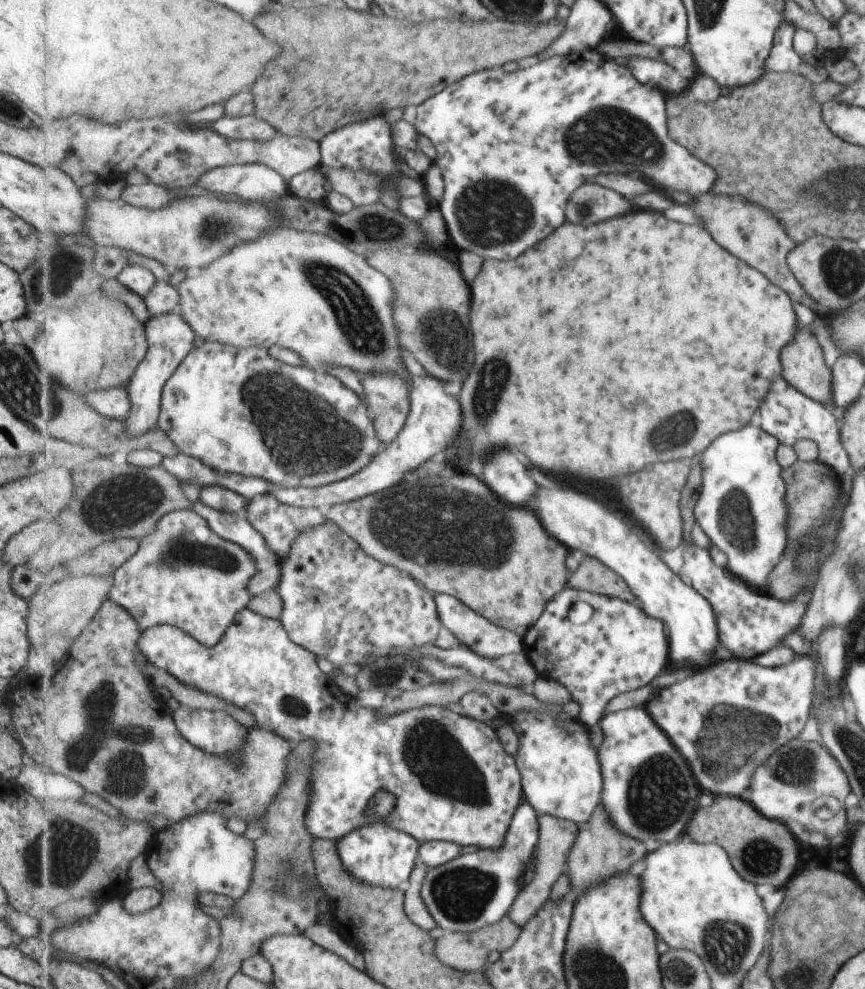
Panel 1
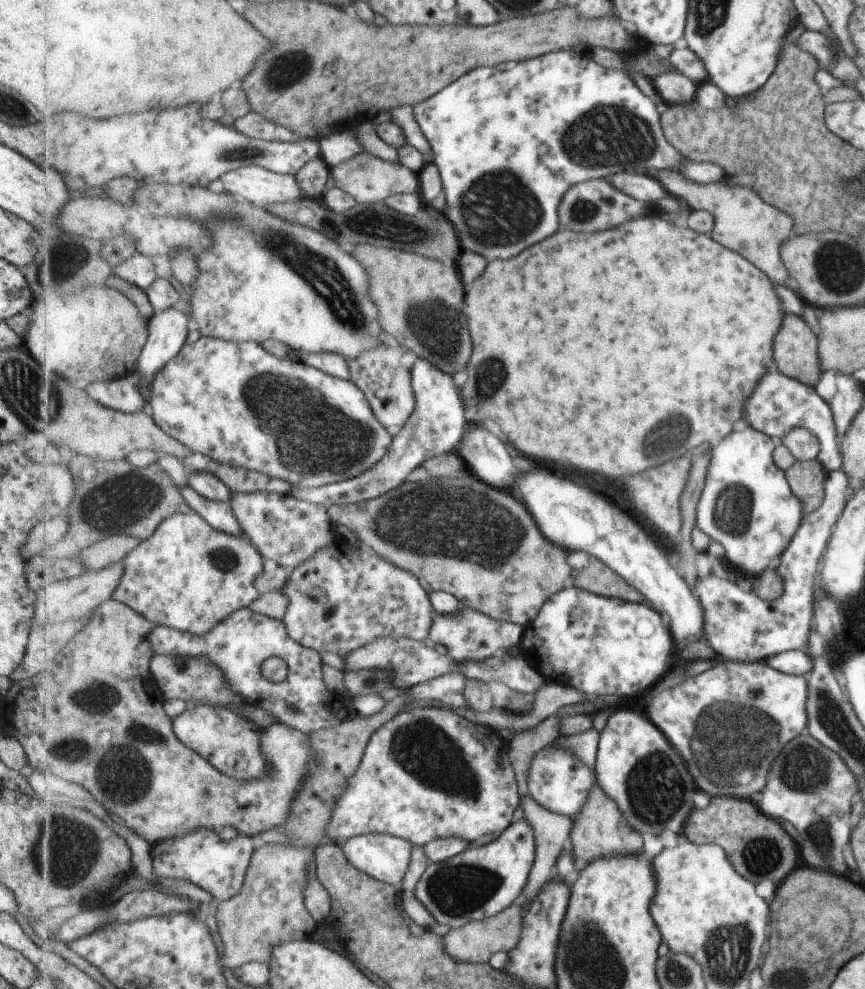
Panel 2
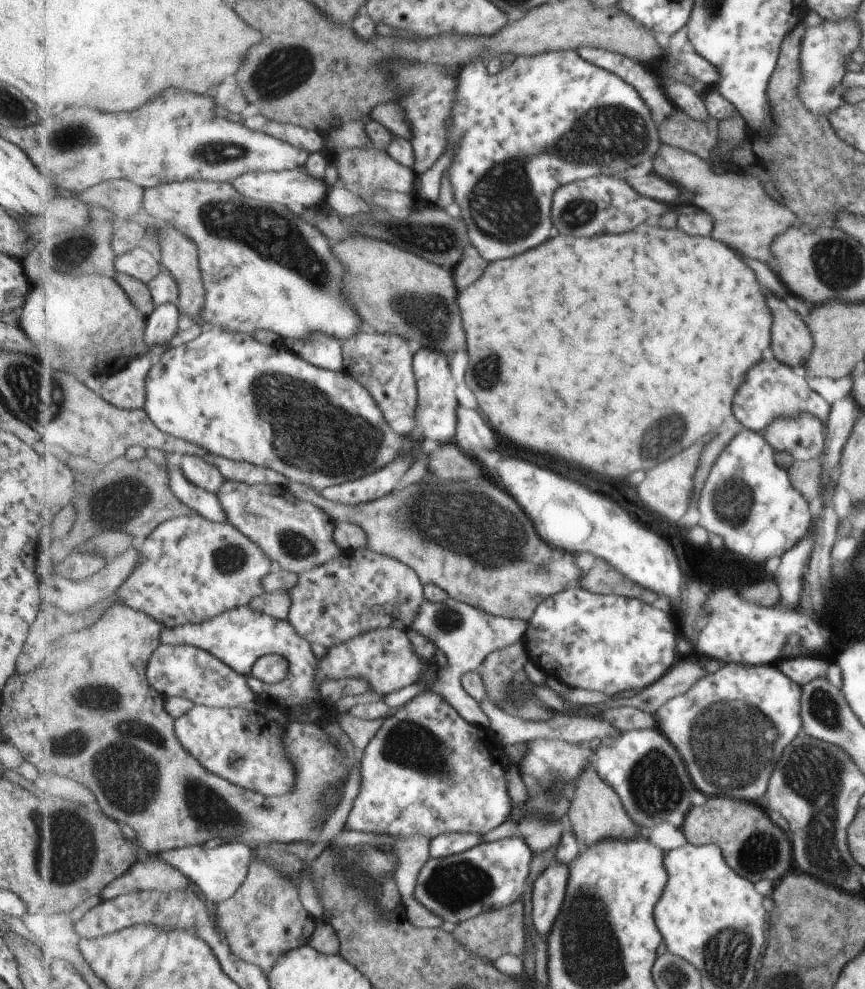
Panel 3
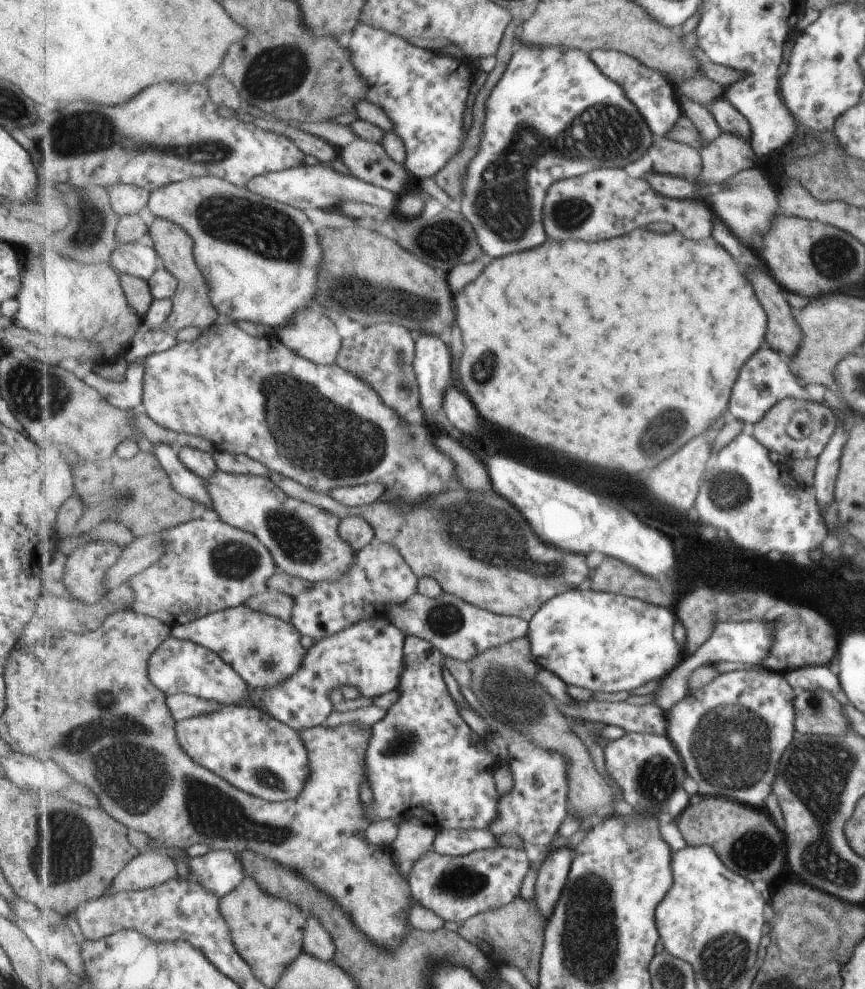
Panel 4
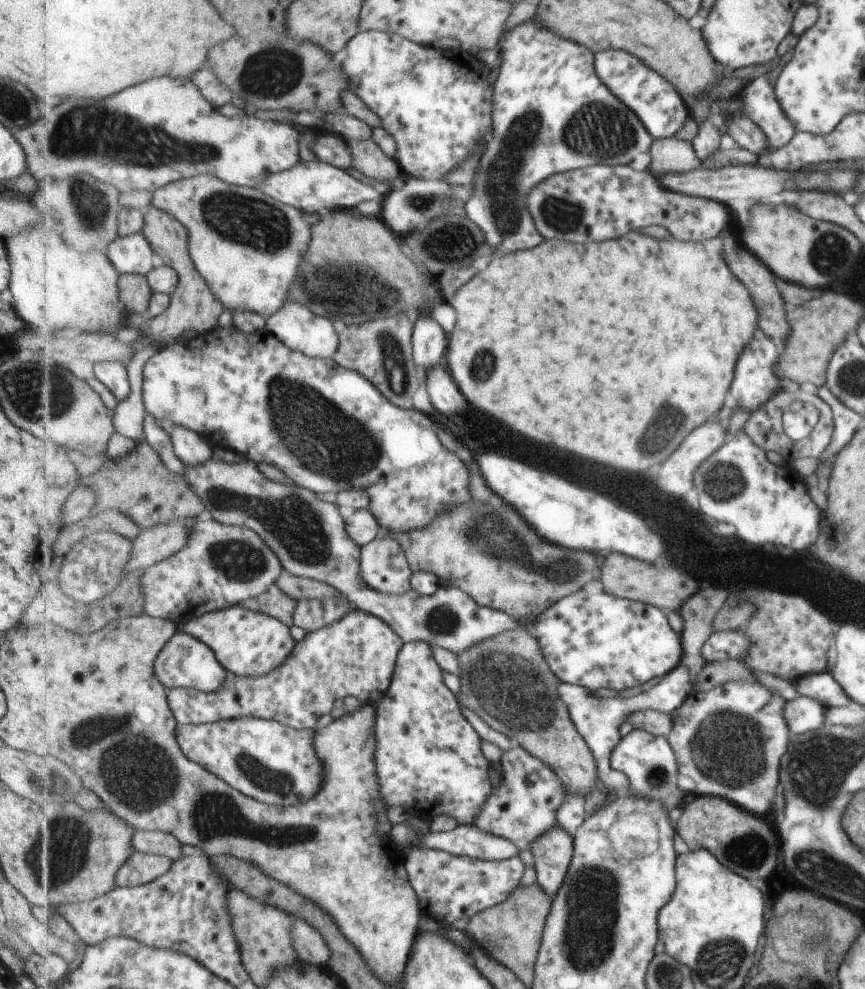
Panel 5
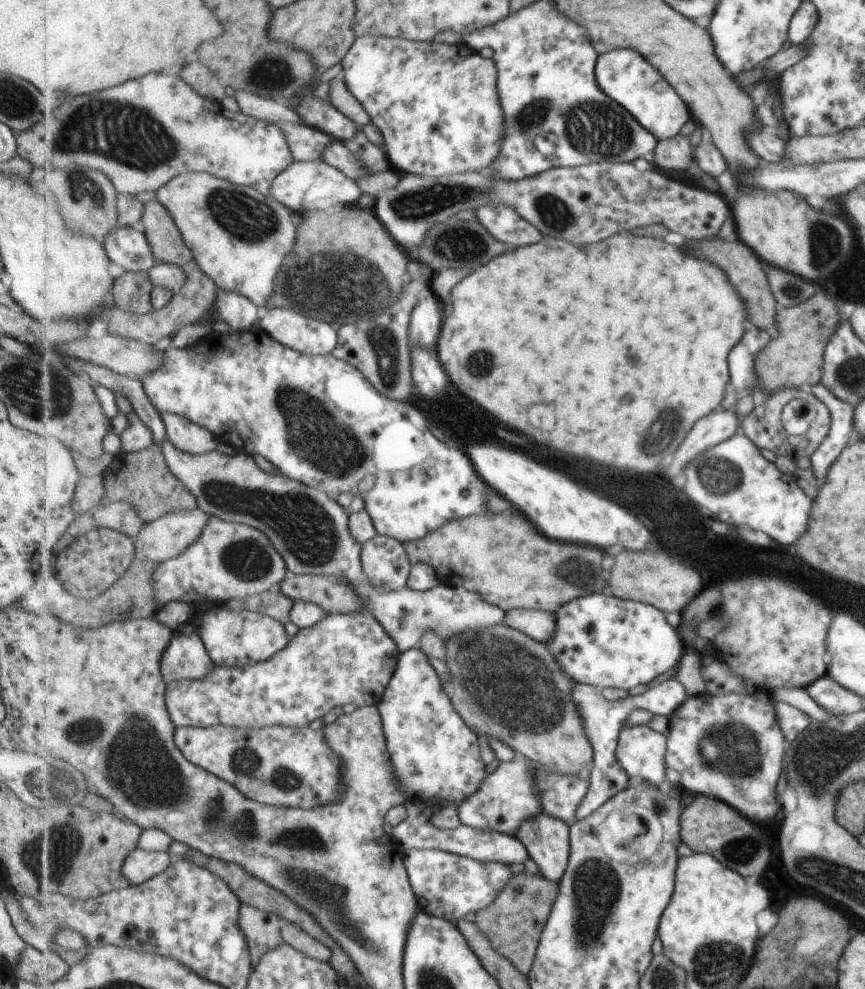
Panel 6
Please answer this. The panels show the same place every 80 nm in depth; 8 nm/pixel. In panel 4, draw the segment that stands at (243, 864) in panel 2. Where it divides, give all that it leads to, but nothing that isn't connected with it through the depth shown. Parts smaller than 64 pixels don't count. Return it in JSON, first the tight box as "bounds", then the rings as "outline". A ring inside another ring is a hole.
{"bounds":[182,850,245,898],"outline":[[[209,850],[196,857],[188,857],[184,851],[182,856],[188,871],[196,874],[204,886],[220,898],[233,892],[245,880],[239,850]]]}

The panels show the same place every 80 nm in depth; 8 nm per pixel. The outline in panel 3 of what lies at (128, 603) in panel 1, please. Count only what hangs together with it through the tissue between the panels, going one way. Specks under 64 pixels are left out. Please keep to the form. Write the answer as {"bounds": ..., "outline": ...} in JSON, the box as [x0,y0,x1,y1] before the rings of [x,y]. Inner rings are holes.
{"bounds":[119,514,272,627],"outline":[[[199,514],[190,517],[179,517],[171,521],[164,522],[159,526],[153,534],[149,535],[149,538],[145,540],[142,546],[139,548],[142,552],[142,563],[134,570],[134,573],[121,585],[119,590],[119,596],[121,602],[125,605],[133,607],[139,612],[148,614],[154,619],[157,619],[163,626],[166,627],[180,627],[189,623],[202,623],[206,620],[211,620],[217,615],[224,613],[228,610],[233,610],[239,607],[246,607],[250,602],[261,596],[266,592],[264,587],[264,578],[271,573],[271,561],[272,558],[256,543],[253,542],[248,536],[245,536],[236,526],[233,526],[231,522],[213,522],[207,520],[204,516]]]}

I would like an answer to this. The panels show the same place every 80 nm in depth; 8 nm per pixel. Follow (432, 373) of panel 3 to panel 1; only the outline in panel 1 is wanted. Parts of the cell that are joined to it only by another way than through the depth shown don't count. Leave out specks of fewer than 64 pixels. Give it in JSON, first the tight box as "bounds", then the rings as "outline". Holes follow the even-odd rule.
{"bounds":[269,374,463,511],"outline":[[[429,374],[413,376],[410,396],[412,410],[405,428],[399,432],[397,440],[389,448],[384,448],[373,460],[373,463],[365,469],[357,472],[353,477],[329,485],[321,487],[276,487],[269,494],[287,506],[333,511],[350,504],[352,501],[402,484],[405,476],[411,470],[415,470],[417,466],[421,466],[427,460],[442,457],[441,454],[447,452],[461,436],[463,410],[461,410],[459,399],[457,400],[453,394],[447,392],[447,386],[443,380]]]}

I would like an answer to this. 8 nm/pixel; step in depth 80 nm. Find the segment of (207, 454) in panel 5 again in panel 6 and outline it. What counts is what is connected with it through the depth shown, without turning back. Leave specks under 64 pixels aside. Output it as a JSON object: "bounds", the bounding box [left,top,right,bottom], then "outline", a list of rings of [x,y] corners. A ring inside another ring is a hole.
{"bounds":[161,413,218,456],"outline":[[[163,413],[161,416],[166,424],[167,436],[177,448],[199,456],[218,448],[218,438],[204,426],[199,426],[180,414]]]}

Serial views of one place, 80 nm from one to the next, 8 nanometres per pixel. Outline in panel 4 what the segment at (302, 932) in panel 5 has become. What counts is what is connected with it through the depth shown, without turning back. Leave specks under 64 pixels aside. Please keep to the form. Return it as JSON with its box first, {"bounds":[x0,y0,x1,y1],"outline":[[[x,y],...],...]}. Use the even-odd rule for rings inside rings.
{"bounds":[302,917,336,962],"outline":[[[317,917],[307,918],[303,942],[302,952],[316,956],[325,962],[334,960],[336,956],[335,940]]]}

